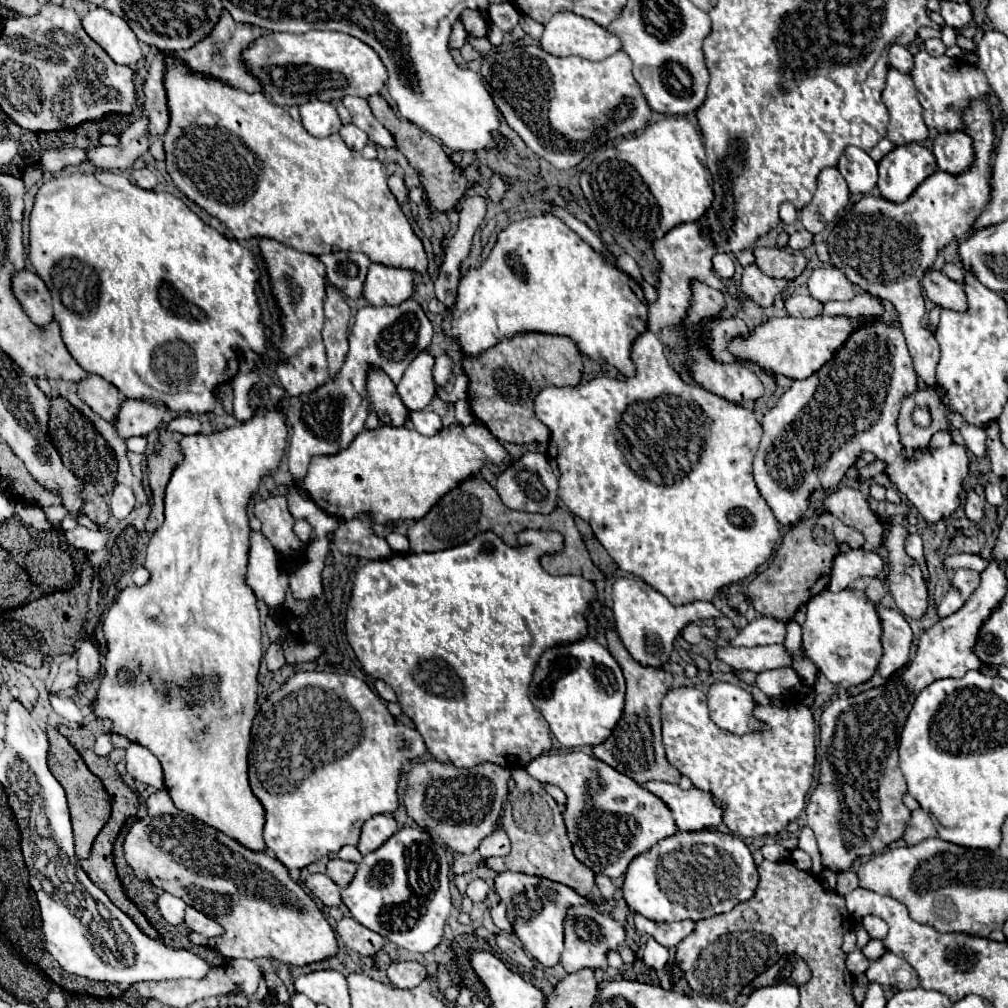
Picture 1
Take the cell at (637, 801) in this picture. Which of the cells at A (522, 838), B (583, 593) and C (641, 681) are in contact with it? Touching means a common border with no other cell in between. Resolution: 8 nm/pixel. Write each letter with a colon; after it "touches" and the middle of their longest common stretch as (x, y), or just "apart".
A: touches (572, 844)
B: touches (537, 756)
C: touches (617, 770)

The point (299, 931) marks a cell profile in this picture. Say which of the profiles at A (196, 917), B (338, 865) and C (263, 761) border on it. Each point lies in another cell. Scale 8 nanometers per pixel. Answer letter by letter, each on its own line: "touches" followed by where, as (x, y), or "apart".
A: touches (209, 918)
B: apart
C: touches (277, 860)

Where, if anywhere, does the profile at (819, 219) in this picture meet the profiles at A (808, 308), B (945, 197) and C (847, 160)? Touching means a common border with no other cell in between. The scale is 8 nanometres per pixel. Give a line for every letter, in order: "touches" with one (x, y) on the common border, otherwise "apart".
A: apart
B: touches (842, 212)
C: touches (844, 179)

